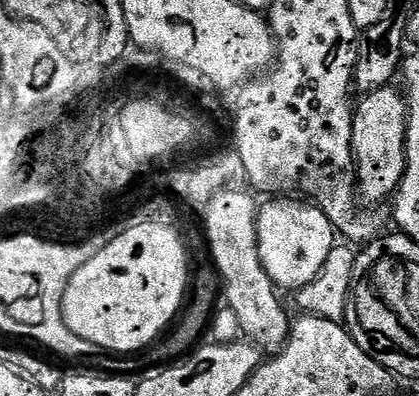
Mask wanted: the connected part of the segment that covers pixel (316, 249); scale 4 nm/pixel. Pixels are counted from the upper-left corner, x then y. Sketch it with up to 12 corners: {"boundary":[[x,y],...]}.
{"boundary":[[305,199],[258,210],[260,263],[303,289],[334,250],[334,225]]}

